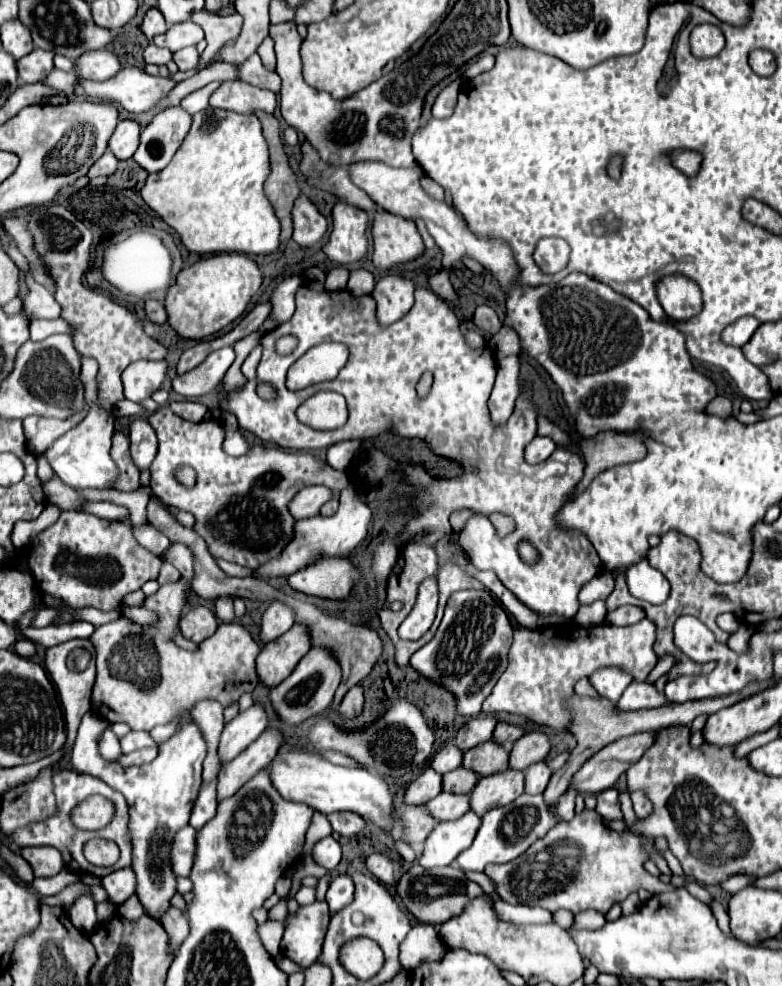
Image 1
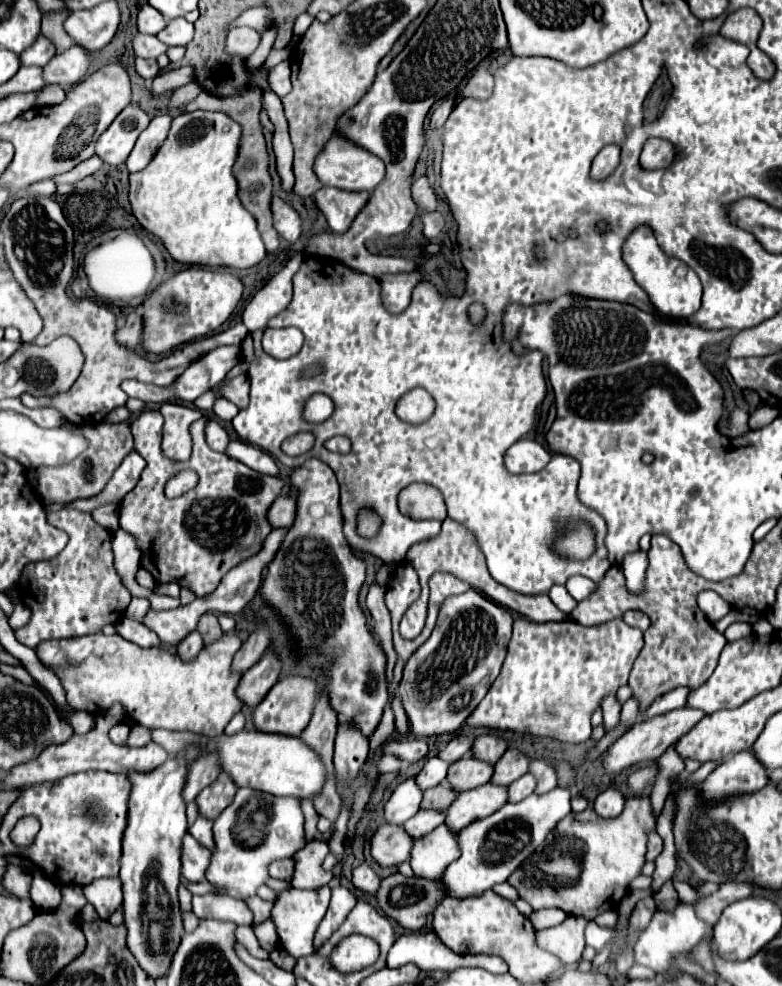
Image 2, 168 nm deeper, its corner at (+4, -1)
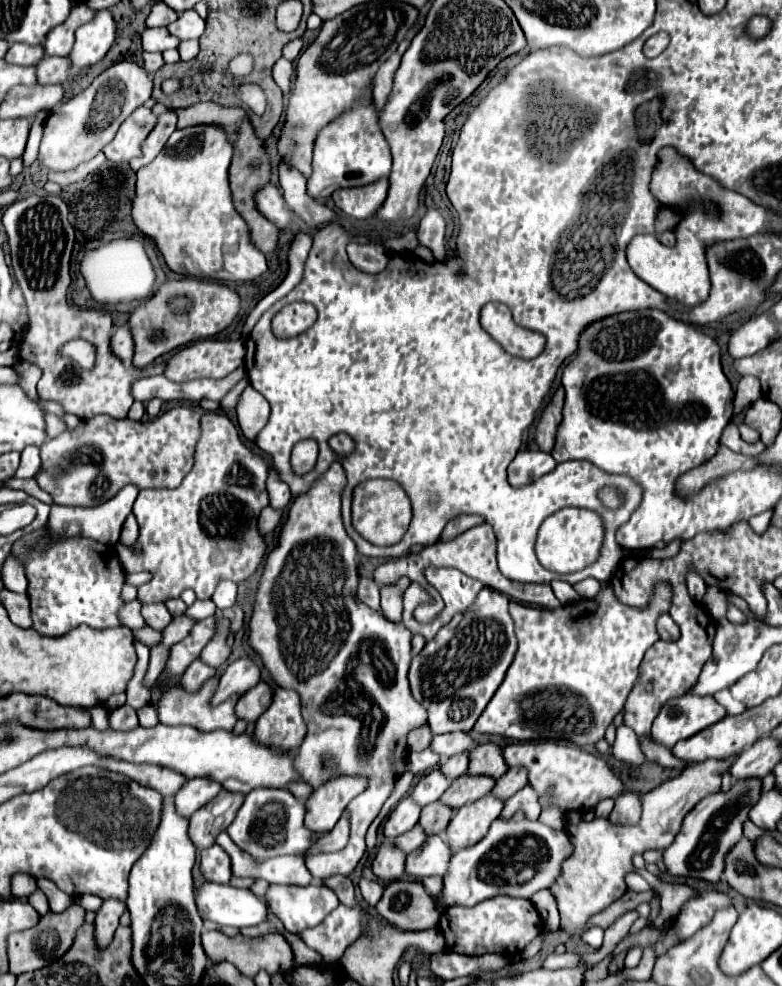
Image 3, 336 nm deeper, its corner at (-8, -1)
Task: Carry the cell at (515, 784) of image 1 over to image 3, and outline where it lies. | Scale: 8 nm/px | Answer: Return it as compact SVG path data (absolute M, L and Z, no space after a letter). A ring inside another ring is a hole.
M492 793L470 805L460 807L446 829L446 841L452 851L478 843L478 839L486 835L490 823L502 813L502 807L504 803Z

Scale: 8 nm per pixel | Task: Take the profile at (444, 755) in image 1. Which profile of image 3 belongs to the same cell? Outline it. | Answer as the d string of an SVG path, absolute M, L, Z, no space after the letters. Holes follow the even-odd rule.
M432 769L418 781L418 785L412 791L412 799L422 807L428 803L434 803L444 795L444 791L450 787L450 783L452 781L446 779L446 775L442 775L440 769Z

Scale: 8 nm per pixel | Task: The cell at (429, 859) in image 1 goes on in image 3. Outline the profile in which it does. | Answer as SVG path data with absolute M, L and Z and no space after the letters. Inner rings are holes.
M432 835L418 851L412 851L408 855L406 873L414 877L426 877L426 875L444 877L448 871L450 857L452 857L450 845L440 835Z

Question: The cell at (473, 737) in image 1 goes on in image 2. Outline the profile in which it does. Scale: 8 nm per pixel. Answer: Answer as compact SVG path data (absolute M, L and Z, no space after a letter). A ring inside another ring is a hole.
M458 735L444 749L438 751L438 757L444 759L446 763L456 763L458 759L462 759L464 755L470 753L470 747L472 747L472 737L470 735Z

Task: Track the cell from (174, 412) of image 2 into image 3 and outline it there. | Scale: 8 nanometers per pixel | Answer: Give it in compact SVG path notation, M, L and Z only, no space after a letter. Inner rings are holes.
M174 407L160 415L154 421L132 421L132 419L112 419L108 415L96 415L92 419L80 421L80 425L72 431L50 439L40 455L42 467L36 475L40 489L52 495L56 505L78 505L78 507L92 507L112 499L126 483L134 483L140 489L178 487L184 475L194 465L194 451L200 435L200 419L202 409L188 409L188 407Z

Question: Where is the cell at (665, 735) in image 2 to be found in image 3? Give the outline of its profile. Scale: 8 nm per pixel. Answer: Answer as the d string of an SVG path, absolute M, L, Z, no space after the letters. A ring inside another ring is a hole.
M682 695L670 699L652 725L652 739L668 749L678 741L696 735L726 715L726 709L712 697Z

